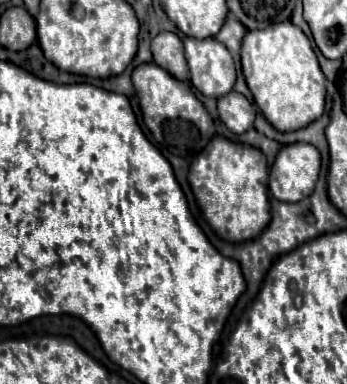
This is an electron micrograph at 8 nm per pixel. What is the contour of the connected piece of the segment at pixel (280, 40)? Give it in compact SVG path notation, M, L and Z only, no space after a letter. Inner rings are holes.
M282 21L262 31L248 31L242 41L240 55L244 79L254 95L254 101L274 129L282 133L296 131L310 125L324 113L326 77L302 29L290 21Z

